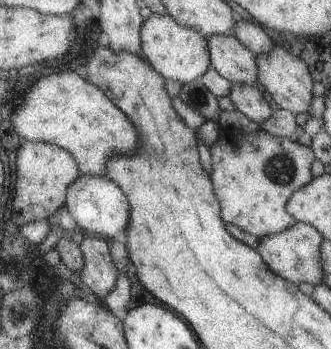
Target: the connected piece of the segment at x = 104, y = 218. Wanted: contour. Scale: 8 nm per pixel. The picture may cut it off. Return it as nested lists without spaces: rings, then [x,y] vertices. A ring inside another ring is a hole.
[[[81,174],[68,189],[66,206],[77,220],[79,230],[85,234],[99,235],[111,241],[123,238],[130,220],[130,203],[127,194],[111,178],[99,174]]]

